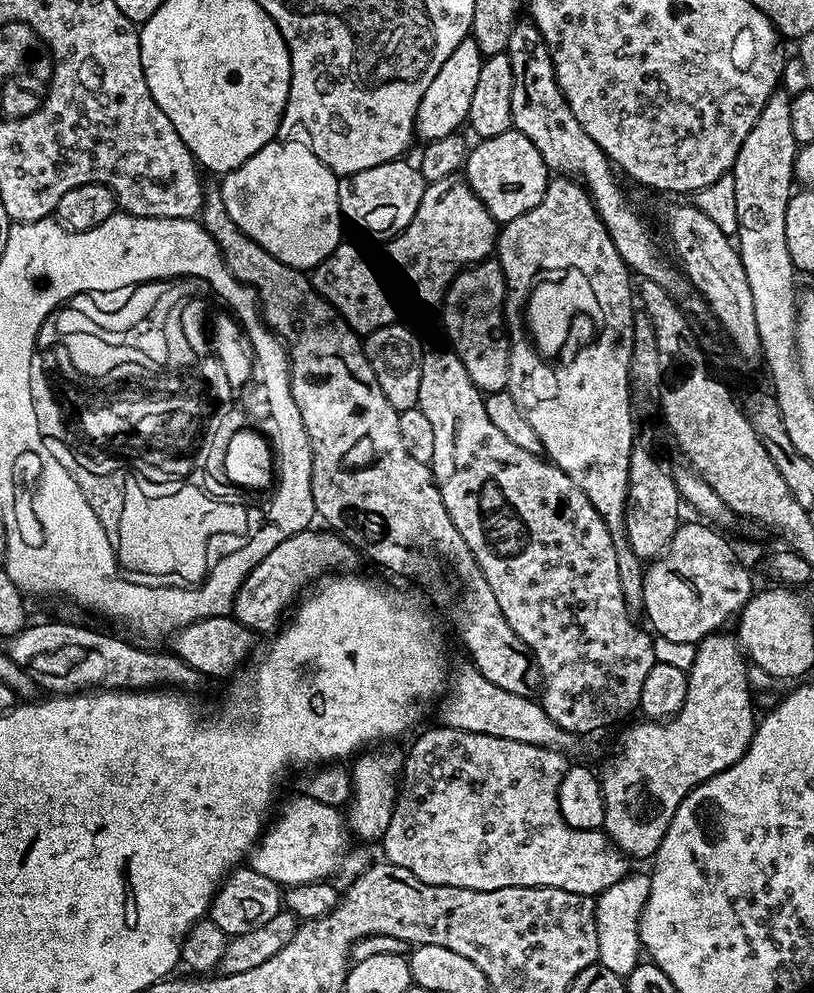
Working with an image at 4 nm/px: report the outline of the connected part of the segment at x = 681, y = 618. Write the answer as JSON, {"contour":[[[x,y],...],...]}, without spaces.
{"contour":[[[688,522],[681,523],[677,528],[674,538],[668,543],[668,548],[662,555],[657,556],[655,560],[651,561],[647,565],[644,574],[643,584],[643,613],[647,616],[651,625],[649,627],[659,636],[668,638],[673,642],[686,642],[697,644],[701,642],[705,637],[721,631],[721,628],[726,622],[731,623],[738,615],[739,612],[744,609],[746,602],[754,595],[754,587],[752,588],[752,572],[750,568],[741,562],[737,556],[737,549],[732,546],[731,542],[723,536],[723,531],[717,530],[715,527],[709,526],[704,522],[696,522],[700,524],[688,524]]]}

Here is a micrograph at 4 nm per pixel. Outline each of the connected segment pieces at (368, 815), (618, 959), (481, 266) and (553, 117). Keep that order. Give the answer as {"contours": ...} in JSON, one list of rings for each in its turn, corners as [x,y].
{"contours":[[[[384,746],[381,748],[372,748],[361,753],[354,761],[350,768],[352,777],[352,794],[350,805],[346,810],[346,824],[349,831],[362,840],[381,841],[386,832],[386,827],[390,824],[390,818],[393,814],[393,807],[396,805],[398,795],[398,785],[403,771],[403,751],[398,751],[394,746]]],[[[629,871],[628,875],[614,882],[607,890],[595,897],[596,921],[598,922],[598,961],[606,970],[614,970],[614,974],[628,977],[630,970],[641,963],[642,945],[640,943],[640,919],[646,906],[646,898],[650,898],[651,875],[647,871]]],[[[492,258],[482,260],[457,276],[460,277],[453,284],[451,281],[447,289],[446,304],[449,308],[444,312],[444,328],[452,339],[450,347],[458,354],[462,366],[466,366],[466,374],[470,374],[474,386],[481,393],[503,392],[509,387],[510,355],[504,341],[504,320],[499,312],[500,303],[506,300],[504,276],[499,263]]],[[[517,22],[510,34],[507,53],[514,70],[514,94],[510,94],[512,128],[526,134],[526,138],[534,142],[534,147],[538,149],[538,154],[542,154],[549,170],[564,178],[575,178],[587,188],[596,213],[602,218],[618,254],[622,254],[622,262],[626,262],[629,273],[636,275],[637,272],[637,277],[658,282],[662,290],[674,297],[683,298],[690,292],[687,279],[677,267],[671,268],[664,261],[643,218],[628,205],[623,190],[616,182],[617,173],[612,161],[600,149],[598,142],[594,142],[594,138],[590,138],[590,134],[582,130],[578,118],[574,118],[556,81],[550,50],[536,25]]]]}

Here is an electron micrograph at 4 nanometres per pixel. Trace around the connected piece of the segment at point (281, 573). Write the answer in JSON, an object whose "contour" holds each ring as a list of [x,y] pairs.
{"contour":[[[331,530],[316,531],[299,532],[286,538],[286,542],[278,542],[278,546],[274,546],[274,550],[270,550],[270,554],[266,554],[250,574],[246,574],[232,603],[231,615],[239,624],[257,633],[264,632],[268,628],[268,620],[264,616],[282,611],[288,603],[291,605],[321,576],[351,569],[348,567],[355,562],[356,552],[343,540],[345,537]]]}

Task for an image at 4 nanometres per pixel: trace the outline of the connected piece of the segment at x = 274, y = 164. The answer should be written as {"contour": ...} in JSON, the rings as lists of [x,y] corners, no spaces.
{"contour":[[[283,138],[271,140],[242,166],[233,172],[223,173],[221,180],[224,181],[219,181],[218,187],[222,202],[226,202],[226,214],[230,214],[234,226],[241,228],[251,240],[258,242],[258,246],[278,258],[278,262],[301,270],[315,270],[342,243],[342,217],[338,198],[340,180],[310,149],[302,146],[302,142]]]}

